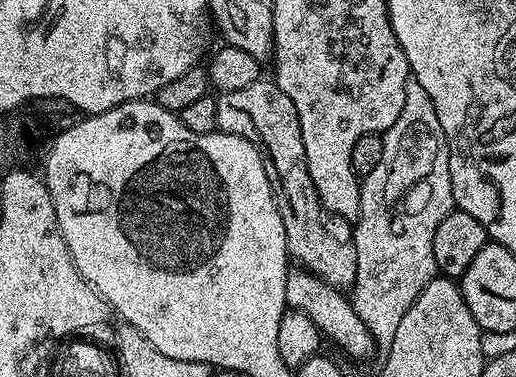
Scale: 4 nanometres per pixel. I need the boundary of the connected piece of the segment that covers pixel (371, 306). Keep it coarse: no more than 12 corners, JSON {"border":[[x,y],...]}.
{"border":[[414,77],[359,184],[349,298],[376,344],[436,278],[456,210]]}

